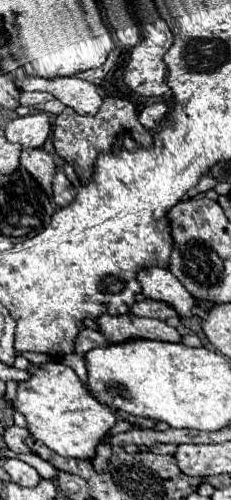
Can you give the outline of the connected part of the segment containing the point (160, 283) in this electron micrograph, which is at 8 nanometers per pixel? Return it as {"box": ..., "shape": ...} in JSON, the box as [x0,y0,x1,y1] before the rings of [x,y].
{"box":[138,266,196,318],"shape":[[[150,266],[138,272],[138,282],[146,298],[166,302],[172,306],[180,318],[192,318],[196,306],[194,296],[180,284],[180,280],[166,268]]]}

